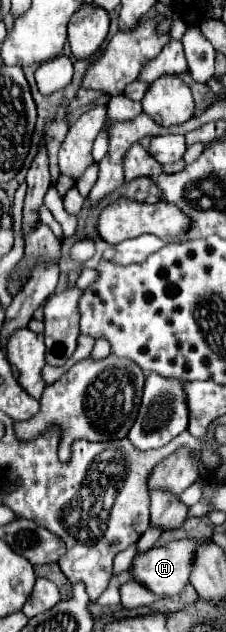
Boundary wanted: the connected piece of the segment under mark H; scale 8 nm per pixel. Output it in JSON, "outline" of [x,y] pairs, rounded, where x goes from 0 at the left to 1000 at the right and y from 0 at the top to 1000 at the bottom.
{"outline":[[[823,850],[796,856],[743,856],[717,866],[664,866],[655,872],[611,875],[566,897],[584,907],[584,916],[708,945],[761,945],[761,941],[796,938],[841,916],[850,875],[876,862],[894,862],[894,856],[903,856],[894,850]]]}

